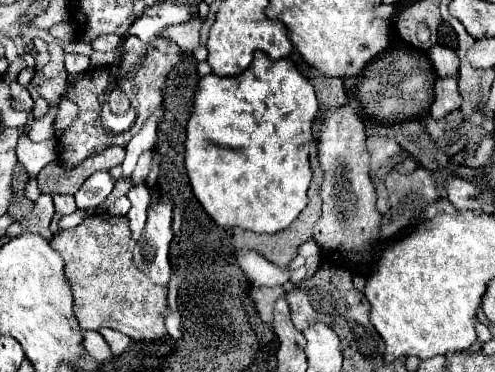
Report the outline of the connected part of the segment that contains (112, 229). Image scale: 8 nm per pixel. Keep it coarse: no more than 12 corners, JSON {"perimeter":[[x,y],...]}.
{"perimeter":[[126,216],[56,234],[82,330],[166,336]]}

